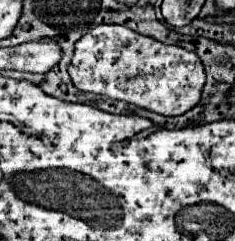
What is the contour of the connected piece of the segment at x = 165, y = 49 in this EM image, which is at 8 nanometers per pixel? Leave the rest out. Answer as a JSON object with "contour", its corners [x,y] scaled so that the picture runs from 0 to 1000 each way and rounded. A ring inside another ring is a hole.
{"contour":[[[413,104],[387,137],[353,145],[319,178],[294,311],[336,378],[515,411],[711,485],[821,452],[872,353],[864,261],[821,212],[600,154],[523,104]]]}

